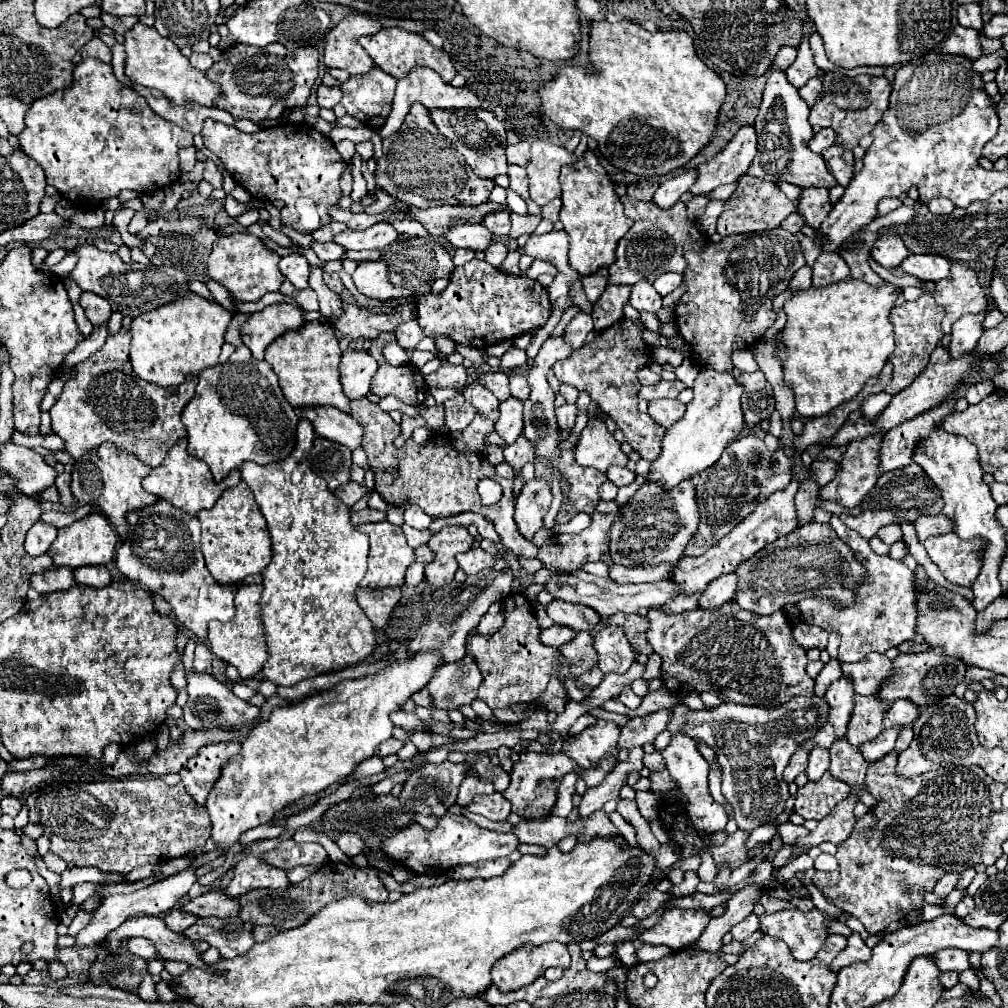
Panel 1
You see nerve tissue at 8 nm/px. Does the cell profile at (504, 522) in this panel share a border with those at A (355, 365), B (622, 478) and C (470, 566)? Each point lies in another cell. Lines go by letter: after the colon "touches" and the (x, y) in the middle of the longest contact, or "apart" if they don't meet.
A: touches (358, 398)
B: apart
C: apart

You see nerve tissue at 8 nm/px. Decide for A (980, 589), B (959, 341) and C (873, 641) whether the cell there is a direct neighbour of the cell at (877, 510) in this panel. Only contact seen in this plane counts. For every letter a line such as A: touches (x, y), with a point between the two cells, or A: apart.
A: touches (933, 482)
B: apart
C: touches (852, 528)

